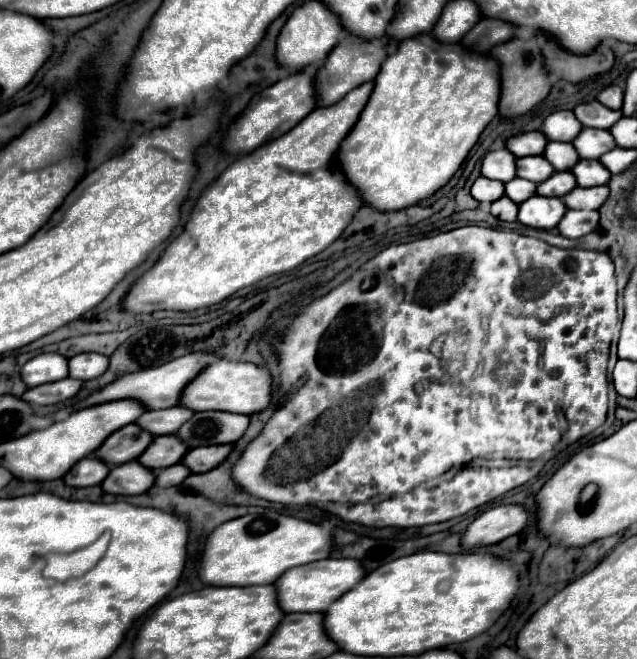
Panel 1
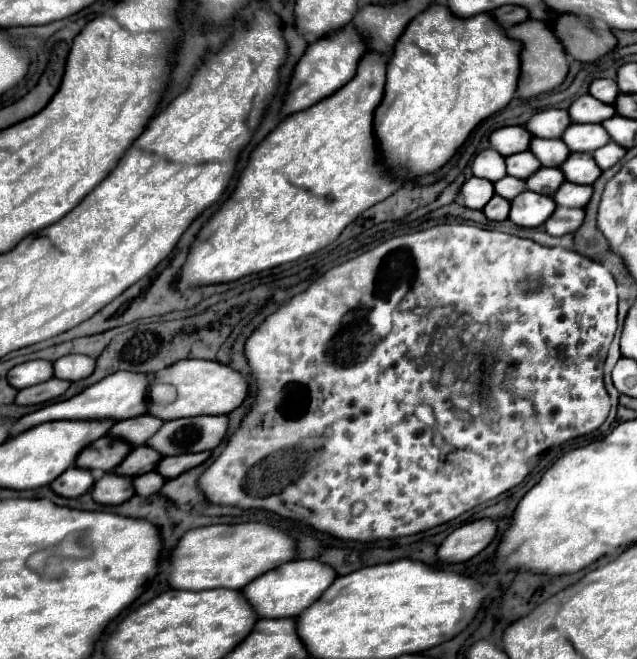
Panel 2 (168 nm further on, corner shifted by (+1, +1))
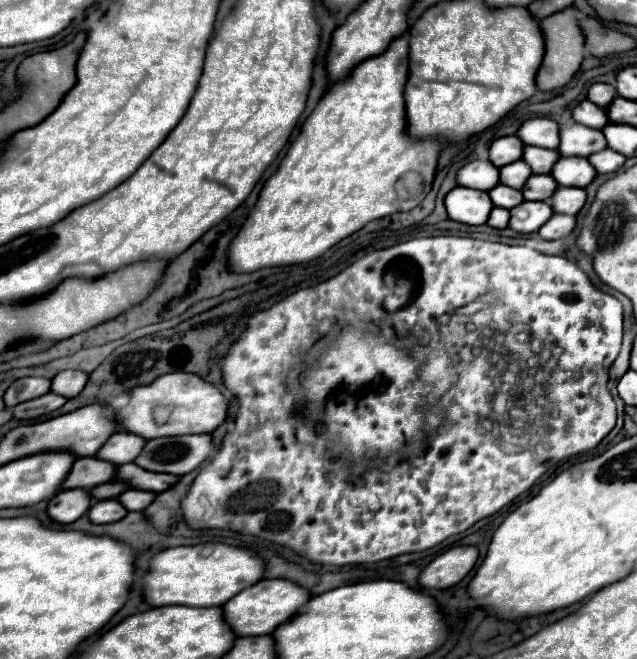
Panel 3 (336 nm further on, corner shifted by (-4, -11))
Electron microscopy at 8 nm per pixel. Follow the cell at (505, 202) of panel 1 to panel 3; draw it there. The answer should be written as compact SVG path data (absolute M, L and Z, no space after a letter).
M493 208L491 214L489 214L487 224L493 226L493 228L499 228L499 230L507 228L507 224L509 224L509 210L505 210L505 208Z

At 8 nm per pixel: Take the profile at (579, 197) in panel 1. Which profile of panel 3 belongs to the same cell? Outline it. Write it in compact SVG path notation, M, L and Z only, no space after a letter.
M559 186L551 198L551 206L553 206L554 213L577 216L579 210L585 206L585 200L587 200L587 192L583 188Z

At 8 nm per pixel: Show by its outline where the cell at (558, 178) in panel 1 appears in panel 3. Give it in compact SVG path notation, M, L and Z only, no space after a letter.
M533 174L529 180L527 180L527 184L523 186L523 196L525 196L525 200L541 200L541 202L545 202L545 200L549 200L551 198L551 194L555 192L559 188L559 184L555 184L555 178L553 176L549 176L549 174Z

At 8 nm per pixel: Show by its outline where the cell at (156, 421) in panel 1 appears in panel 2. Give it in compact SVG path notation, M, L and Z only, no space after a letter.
M142 414L136 418L114 422L114 426L110 428L110 438L120 438L122 442L136 448L136 446L142 446L162 424L164 424L162 420L150 414Z

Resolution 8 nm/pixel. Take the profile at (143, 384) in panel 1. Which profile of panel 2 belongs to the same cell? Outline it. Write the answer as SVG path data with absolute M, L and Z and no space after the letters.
M116 372L106 376L104 380L92 384L84 392L72 396L70 400L54 402L48 404L36 412L30 412L22 416L10 430L10 436L26 432L42 422L54 422L54 420L126 420L126 418L136 418L146 414L146 388L148 388L148 378L144 374L134 374L134 372Z

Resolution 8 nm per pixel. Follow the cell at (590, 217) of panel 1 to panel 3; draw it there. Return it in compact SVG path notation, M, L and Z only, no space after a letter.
M553 214L551 220L547 220L543 224L543 228L539 228L539 236L543 240L561 240L565 236L569 236L575 230L575 216L565 216L565 214Z

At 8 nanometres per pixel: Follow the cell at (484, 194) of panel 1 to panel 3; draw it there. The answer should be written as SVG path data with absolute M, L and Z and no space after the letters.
M457 186L447 194L445 206L451 220L471 224L471 226L485 224L489 218L489 212L493 210L493 204L487 192L463 188L463 186Z

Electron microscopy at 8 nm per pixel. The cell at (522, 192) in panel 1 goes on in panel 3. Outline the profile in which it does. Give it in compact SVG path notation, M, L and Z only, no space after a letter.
M499 184L493 190L489 190L489 196L491 196L491 202L495 206L507 208L507 210L519 206L525 200L523 194L521 194L521 190L515 190L515 188L509 188L509 186L503 186L503 184Z

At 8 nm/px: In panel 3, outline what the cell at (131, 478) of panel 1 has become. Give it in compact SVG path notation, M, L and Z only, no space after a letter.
M117 498L99 500L99 502L95 502L95 504L89 508L89 512L87 512L87 516L89 516L89 520L91 520L93 524L117 522L117 520L125 518L125 514L127 514L127 510L125 510L125 506L123 506Z

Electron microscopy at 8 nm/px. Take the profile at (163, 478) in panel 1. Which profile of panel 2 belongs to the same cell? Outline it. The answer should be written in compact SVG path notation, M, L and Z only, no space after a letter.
M146 472L146 476L138 476L138 478L132 478L132 484L134 484L134 490L138 496L152 496L156 494L162 484L166 480L158 474L158 472Z

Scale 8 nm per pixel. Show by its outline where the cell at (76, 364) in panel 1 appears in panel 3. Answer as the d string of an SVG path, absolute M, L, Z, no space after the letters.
M63 370L51 380L51 392L61 394L65 398L75 398L87 384L89 374L83 370Z

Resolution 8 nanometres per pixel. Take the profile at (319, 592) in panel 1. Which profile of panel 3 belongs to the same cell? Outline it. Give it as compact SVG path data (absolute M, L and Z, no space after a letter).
M263 580L255 584L255 588L247 588L235 596L235 600L229 600L223 604L223 610L227 612L227 620L231 620L231 626L239 636L261 636L261 634L273 634L277 626L293 618L307 602L311 600L311 594L307 588L303 588L297 582L291 580Z

